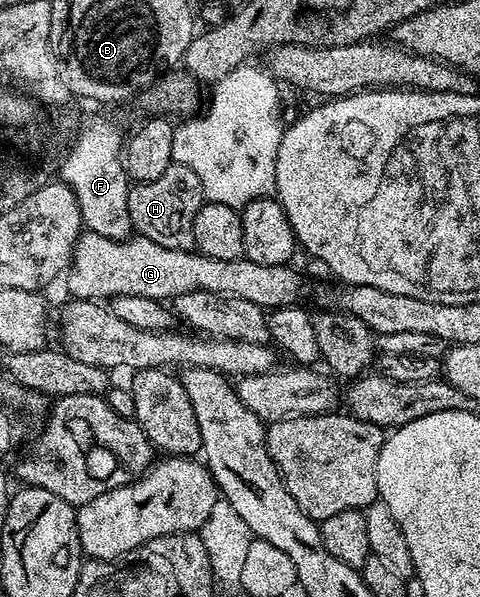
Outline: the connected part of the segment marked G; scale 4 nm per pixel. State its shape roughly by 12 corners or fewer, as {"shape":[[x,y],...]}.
{"shape":[[90,229],[66,272],[76,299],[225,293],[302,300],[291,265],[220,261]]}

